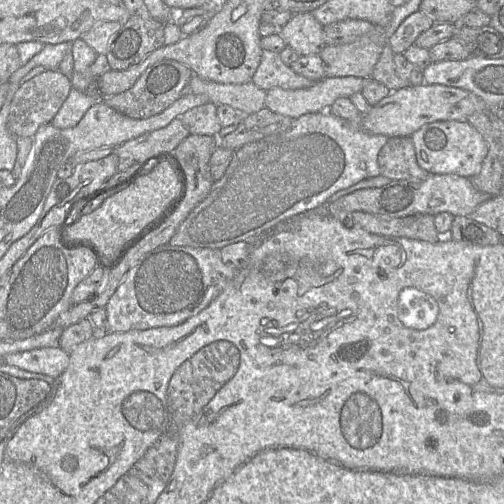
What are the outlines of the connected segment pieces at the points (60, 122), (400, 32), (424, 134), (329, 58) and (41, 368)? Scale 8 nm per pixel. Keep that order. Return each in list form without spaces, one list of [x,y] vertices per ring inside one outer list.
[[[72,87],[51,124],[59,129],[73,128],[98,101],[103,99],[95,99]]]
[[[420,10],[409,15],[389,38],[389,43],[394,54],[403,54],[411,47],[417,38],[431,28],[434,20]]]
[[[436,121],[422,126],[411,135],[418,165],[428,174],[455,174],[472,178],[481,169],[488,145],[467,121]]]
[[[375,26],[375,30],[360,36],[349,44],[326,45],[320,53],[320,57],[324,63],[325,77],[353,76],[365,80],[371,78],[373,69],[387,42],[386,30],[380,26]]]
[[[61,347],[38,348],[9,354],[5,357],[5,363],[56,379],[66,370],[69,364],[69,353]]]

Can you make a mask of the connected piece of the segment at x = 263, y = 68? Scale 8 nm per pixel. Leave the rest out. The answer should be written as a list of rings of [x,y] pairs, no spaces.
[[[262,50],[261,61],[252,81],[264,91],[272,88],[304,89],[317,82],[295,73],[290,66],[282,62],[279,53],[269,50]]]

